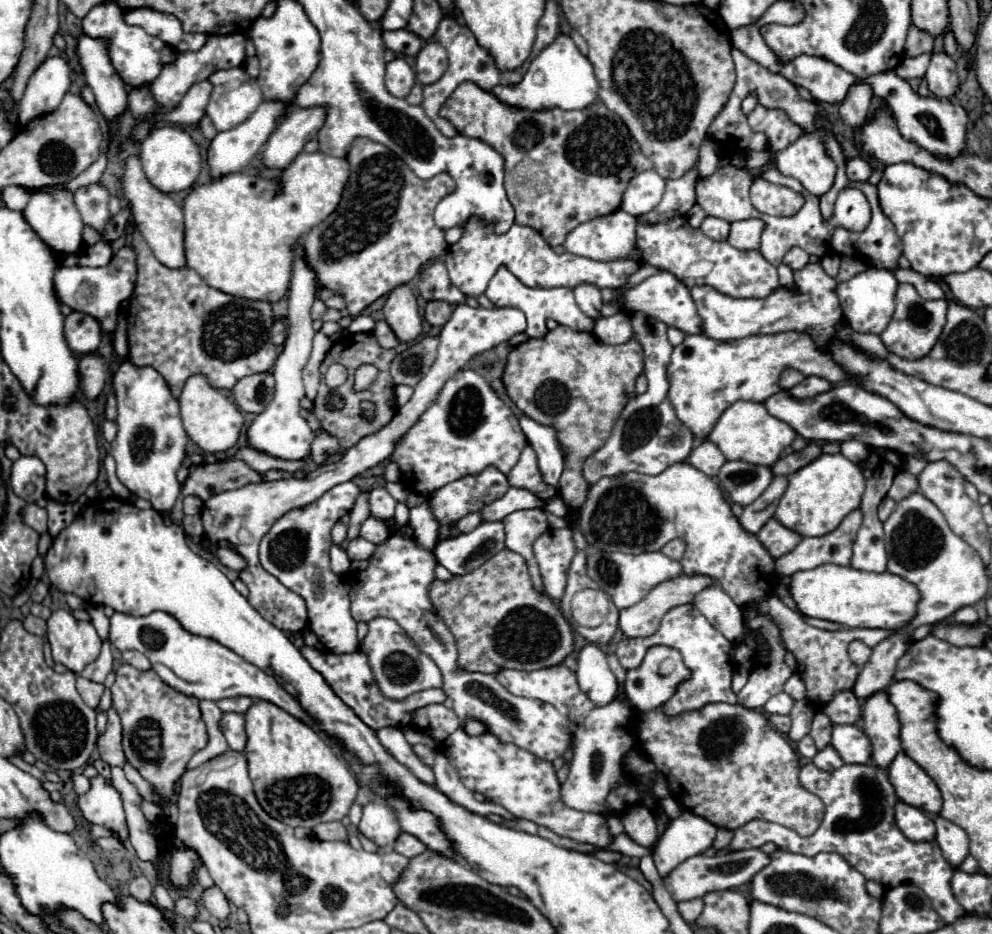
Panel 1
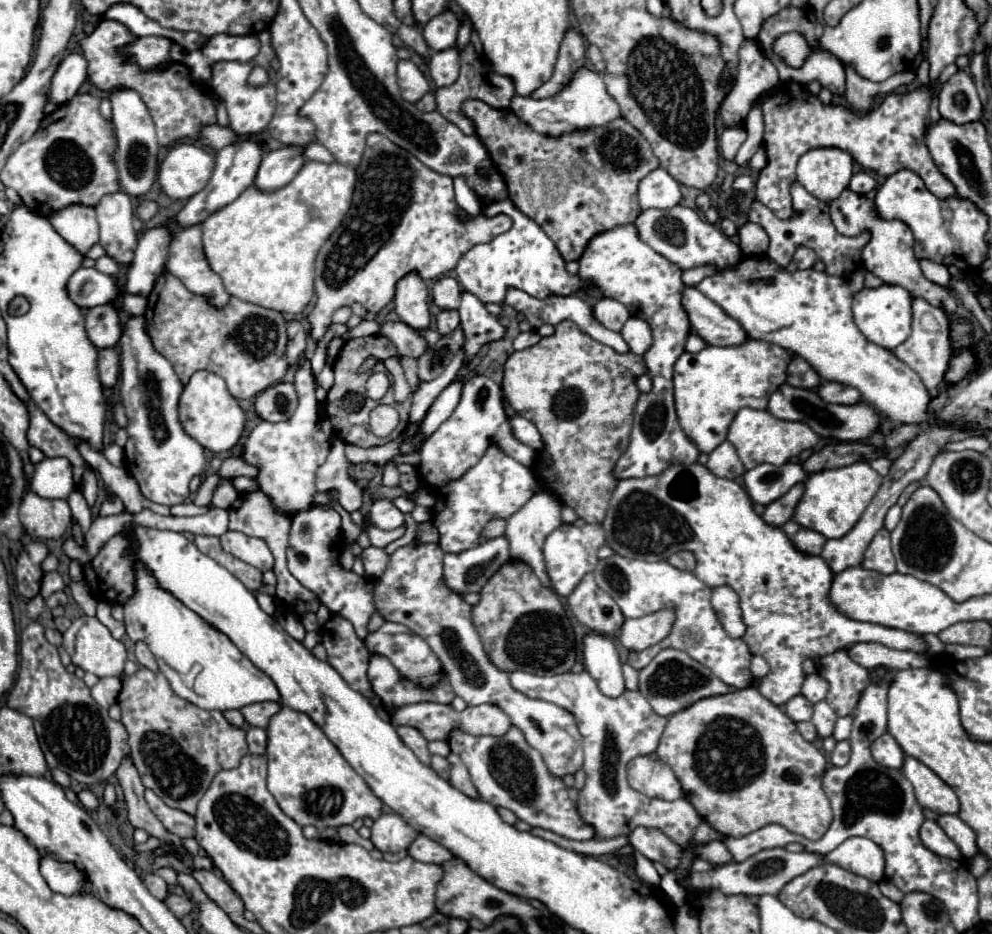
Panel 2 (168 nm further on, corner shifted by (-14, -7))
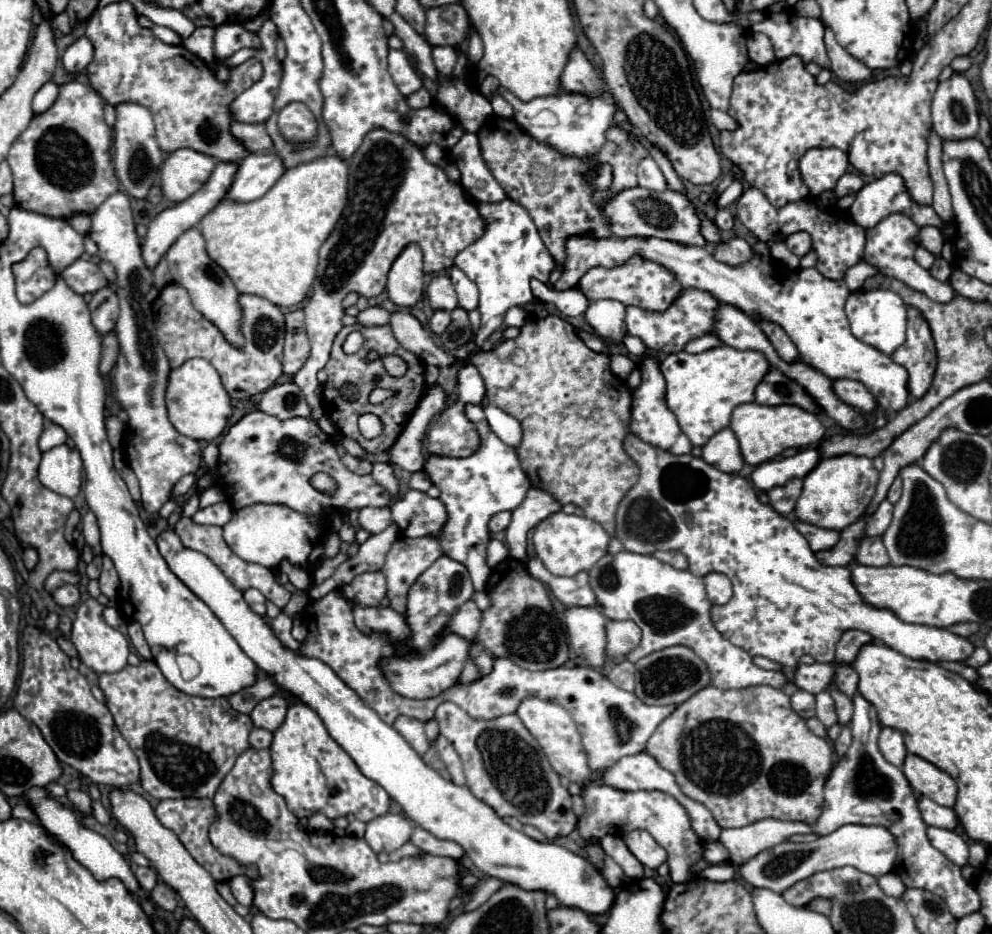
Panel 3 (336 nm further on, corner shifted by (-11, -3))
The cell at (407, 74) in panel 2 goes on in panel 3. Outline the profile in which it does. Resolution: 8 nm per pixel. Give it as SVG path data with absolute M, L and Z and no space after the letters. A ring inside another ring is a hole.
M391 51L389 53L389 73L397 85L397 89L407 97L423 87L421 77L409 63L409 57L405 51Z

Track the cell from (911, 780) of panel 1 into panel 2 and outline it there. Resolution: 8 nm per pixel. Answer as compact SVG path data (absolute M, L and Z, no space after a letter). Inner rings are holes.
M914 757L904 759L902 773L914 785L916 799L924 809L934 813L958 813L958 797L950 785L946 785L932 769Z

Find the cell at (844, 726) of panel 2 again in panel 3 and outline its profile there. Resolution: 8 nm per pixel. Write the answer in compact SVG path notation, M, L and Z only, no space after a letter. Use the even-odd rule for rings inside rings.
M833 683L829 685L829 693L831 693L831 697L835 699L835 705L837 705L839 725L845 727L845 725L851 721L851 715L853 715L853 701L851 701L847 695L839 693L839 691L833 687Z

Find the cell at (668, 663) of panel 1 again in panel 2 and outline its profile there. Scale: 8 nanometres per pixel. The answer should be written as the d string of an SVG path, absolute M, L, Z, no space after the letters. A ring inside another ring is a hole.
M662 649L642 671L640 671L640 693L648 699L648 703L652 705L652 709L658 715L670 717L686 707L690 707L692 703L710 697L710 695L724 695L736 691L730 685L722 683L708 667L704 667L702 663L694 661L690 655L686 655L684 651L678 649Z

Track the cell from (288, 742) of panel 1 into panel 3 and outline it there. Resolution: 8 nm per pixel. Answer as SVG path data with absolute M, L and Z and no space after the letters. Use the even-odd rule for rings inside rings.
M293 703L289 707L283 725L273 733L269 751L273 761L271 787L287 801L289 811L297 819L311 817L315 813L337 819L351 813L359 821L369 823L389 811L391 799L385 789L357 769L353 759L329 737L319 715L305 703Z

